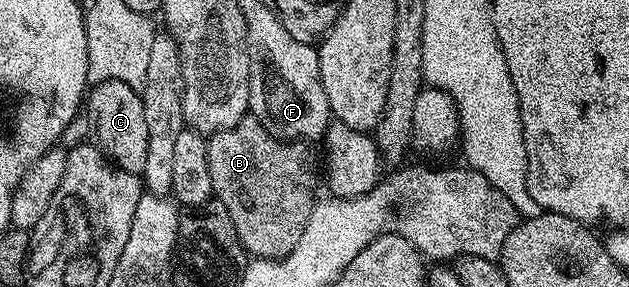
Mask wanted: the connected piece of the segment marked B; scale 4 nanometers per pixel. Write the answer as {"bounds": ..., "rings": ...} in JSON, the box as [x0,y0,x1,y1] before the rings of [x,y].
{"bounds":[207,116,321,259],"rings":[[[250,116],[233,124],[233,128],[219,130],[207,138],[214,201],[225,204],[243,249],[252,259],[285,257],[297,240],[301,240],[301,232],[305,232],[305,224],[317,201],[315,185],[321,182],[320,175],[315,175],[315,158],[307,146],[310,145],[303,140],[284,142],[282,138],[275,138],[257,119]]]}

